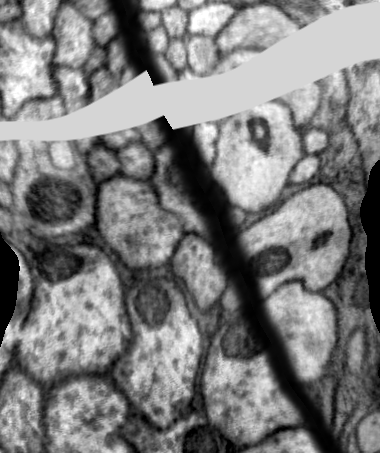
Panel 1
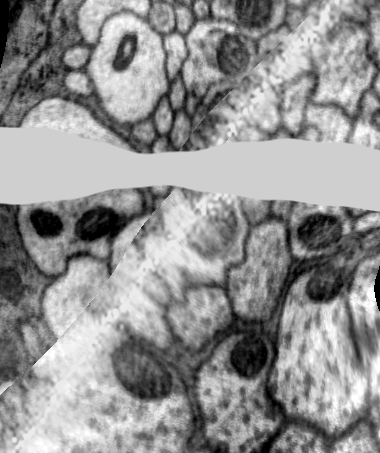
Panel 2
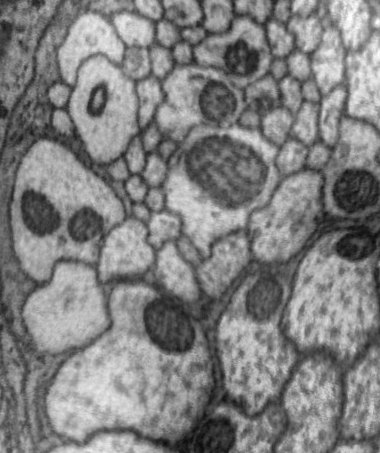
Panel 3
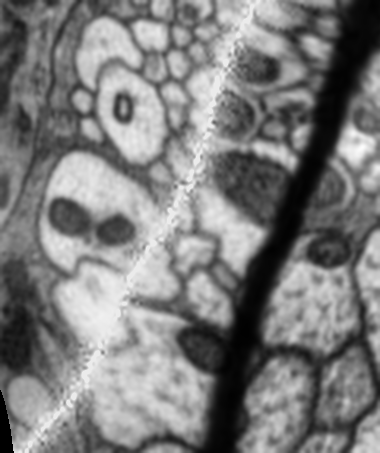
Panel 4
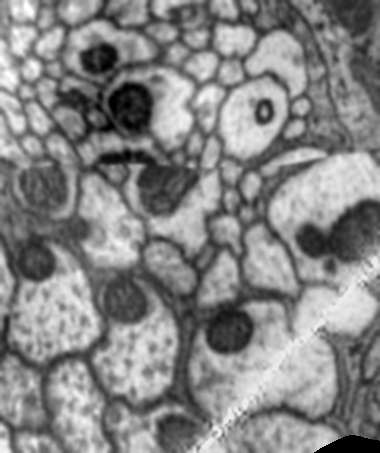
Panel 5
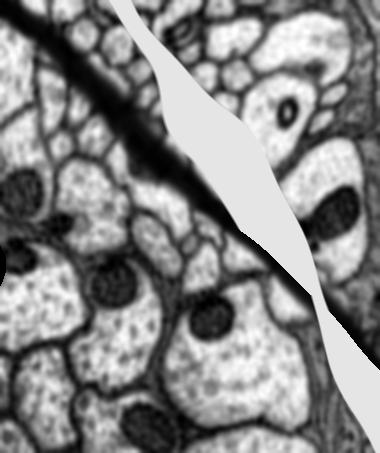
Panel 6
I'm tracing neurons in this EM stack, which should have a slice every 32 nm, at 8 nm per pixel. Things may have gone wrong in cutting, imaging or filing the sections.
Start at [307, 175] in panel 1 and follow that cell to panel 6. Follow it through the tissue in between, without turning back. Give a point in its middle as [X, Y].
[323, 119]

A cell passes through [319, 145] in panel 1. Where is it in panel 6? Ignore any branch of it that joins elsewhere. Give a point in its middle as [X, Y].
[331, 97]

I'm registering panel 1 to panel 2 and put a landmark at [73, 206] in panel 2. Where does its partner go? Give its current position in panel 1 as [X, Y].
[291, 235]

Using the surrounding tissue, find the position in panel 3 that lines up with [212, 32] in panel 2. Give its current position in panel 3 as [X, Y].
[193, 77]

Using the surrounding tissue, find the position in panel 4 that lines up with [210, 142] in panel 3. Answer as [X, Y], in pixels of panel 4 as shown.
[235, 158]

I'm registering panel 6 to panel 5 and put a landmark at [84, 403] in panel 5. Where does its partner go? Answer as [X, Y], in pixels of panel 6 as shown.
[54, 391]

